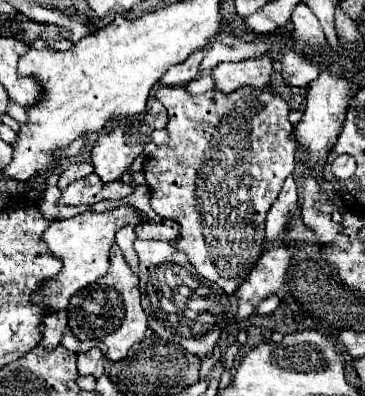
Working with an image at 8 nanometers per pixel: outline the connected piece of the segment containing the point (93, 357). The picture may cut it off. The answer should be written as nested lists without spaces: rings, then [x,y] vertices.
[[[95,346],[95,348],[79,354],[79,358],[77,358],[77,370],[79,370],[81,376],[91,374],[91,376],[99,378],[103,374],[103,354],[101,354],[101,350]]]

